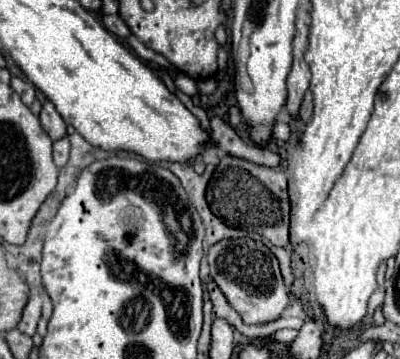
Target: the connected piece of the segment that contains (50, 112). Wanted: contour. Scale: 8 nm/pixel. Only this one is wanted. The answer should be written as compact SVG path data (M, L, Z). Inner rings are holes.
M45 101L43 103L43 109L41 109L41 115L39 115L39 121L41 121L41 127L45 129L45 133L57 141L61 137L65 137L65 121L59 117L55 105L51 105L51 101Z

